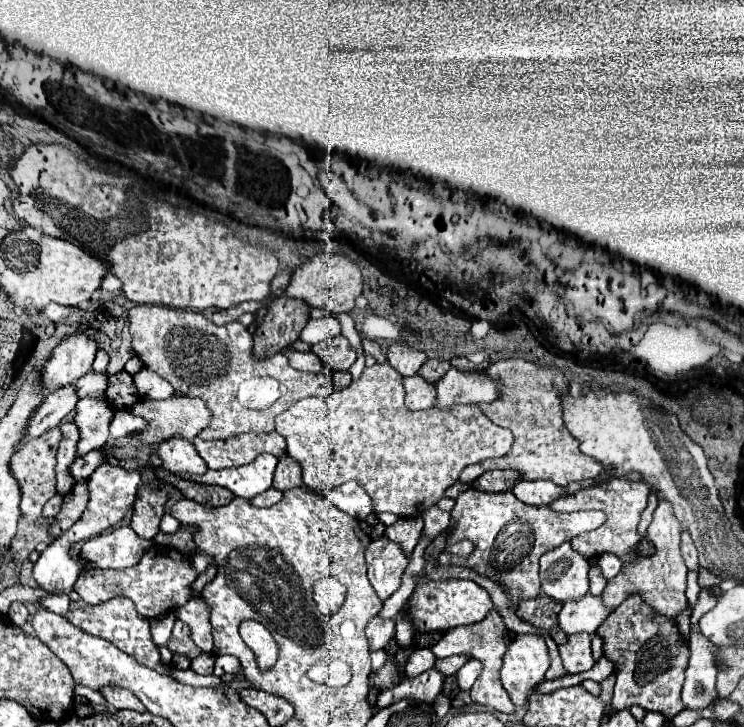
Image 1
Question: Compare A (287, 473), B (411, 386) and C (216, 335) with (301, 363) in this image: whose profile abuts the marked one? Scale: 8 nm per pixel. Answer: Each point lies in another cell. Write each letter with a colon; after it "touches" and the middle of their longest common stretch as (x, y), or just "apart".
A: apart
B: apart
C: touches (300, 370)

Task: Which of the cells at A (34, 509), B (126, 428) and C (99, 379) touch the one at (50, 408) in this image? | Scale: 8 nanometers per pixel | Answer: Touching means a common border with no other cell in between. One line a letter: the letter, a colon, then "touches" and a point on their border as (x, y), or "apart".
A: touches (40, 434)
B: apart
C: touches (76, 390)

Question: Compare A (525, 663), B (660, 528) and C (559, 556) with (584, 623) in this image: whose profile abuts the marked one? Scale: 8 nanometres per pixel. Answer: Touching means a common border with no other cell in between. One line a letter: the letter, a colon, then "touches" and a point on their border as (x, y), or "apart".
A: apart
B: touches (605, 603)
C: touches (576, 599)

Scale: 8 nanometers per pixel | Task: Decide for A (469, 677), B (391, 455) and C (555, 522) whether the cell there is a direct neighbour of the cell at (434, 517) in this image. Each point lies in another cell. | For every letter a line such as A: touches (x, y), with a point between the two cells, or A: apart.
A: apart
B: touches (429, 507)
C: touches (449, 521)

